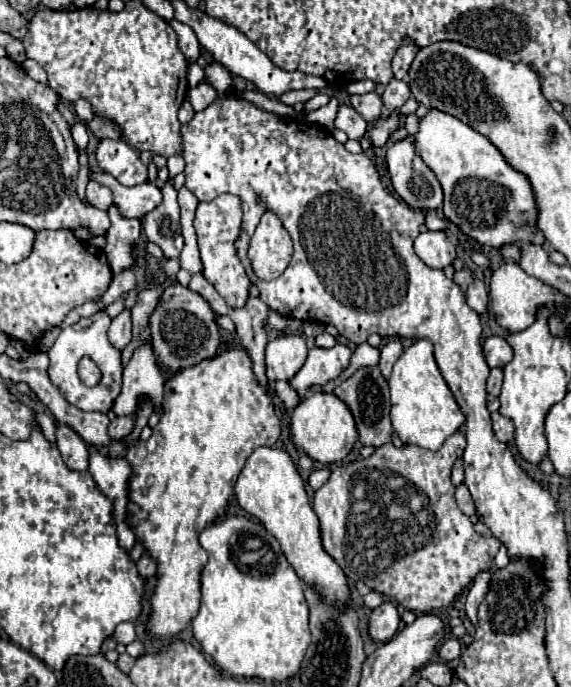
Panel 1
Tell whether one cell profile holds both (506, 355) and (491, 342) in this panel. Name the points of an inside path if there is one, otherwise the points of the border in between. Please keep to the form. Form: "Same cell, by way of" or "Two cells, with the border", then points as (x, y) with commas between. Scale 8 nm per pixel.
Same cell, by way of (497, 349)

